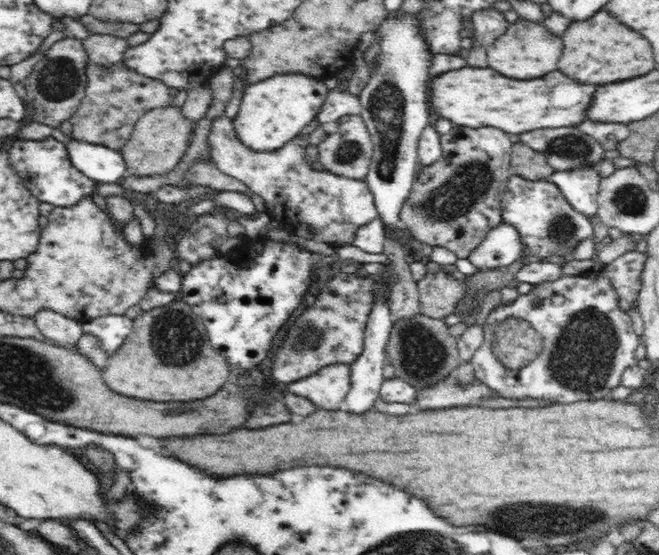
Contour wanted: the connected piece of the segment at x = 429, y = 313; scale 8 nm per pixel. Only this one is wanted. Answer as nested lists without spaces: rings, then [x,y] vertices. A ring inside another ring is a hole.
[[[441,268],[437,273],[427,273],[417,281],[419,290],[419,313],[423,316],[442,320],[456,314],[456,302],[466,294],[469,298],[468,286],[464,292],[464,284],[454,279]]]

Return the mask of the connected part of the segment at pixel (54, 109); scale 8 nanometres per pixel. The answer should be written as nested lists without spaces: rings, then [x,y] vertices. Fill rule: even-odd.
[[[69,35],[54,42],[22,82],[26,89],[23,101],[27,119],[57,128],[61,122],[69,120],[77,112],[84,96],[88,62],[89,56],[82,45],[82,39]]]

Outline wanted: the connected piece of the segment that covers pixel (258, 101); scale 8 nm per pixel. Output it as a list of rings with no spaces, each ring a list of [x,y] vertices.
[[[286,73],[286,76],[272,76],[266,80],[248,84],[242,95],[238,115],[232,119],[238,140],[258,152],[270,152],[282,148],[294,137],[300,135],[304,126],[322,109],[330,92],[324,79],[302,76],[306,73]]]

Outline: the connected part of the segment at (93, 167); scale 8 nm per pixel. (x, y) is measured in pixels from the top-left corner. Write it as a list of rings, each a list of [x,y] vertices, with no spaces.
[[[71,137],[63,143],[69,149],[69,156],[77,169],[98,183],[114,184],[128,175],[120,151]]]

